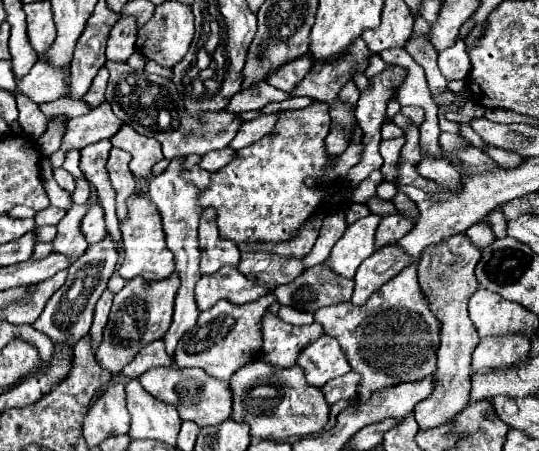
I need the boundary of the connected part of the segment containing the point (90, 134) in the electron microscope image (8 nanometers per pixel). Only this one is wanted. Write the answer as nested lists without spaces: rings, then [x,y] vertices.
[[[102,102],[98,108],[92,112],[80,116],[80,118],[70,118],[68,120],[68,132],[64,136],[64,142],[58,152],[50,156],[52,168],[60,168],[64,162],[64,154],[70,148],[84,148],[88,144],[94,144],[98,140],[112,138],[122,126],[122,120],[112,112],[112,106],[108,102]]]

